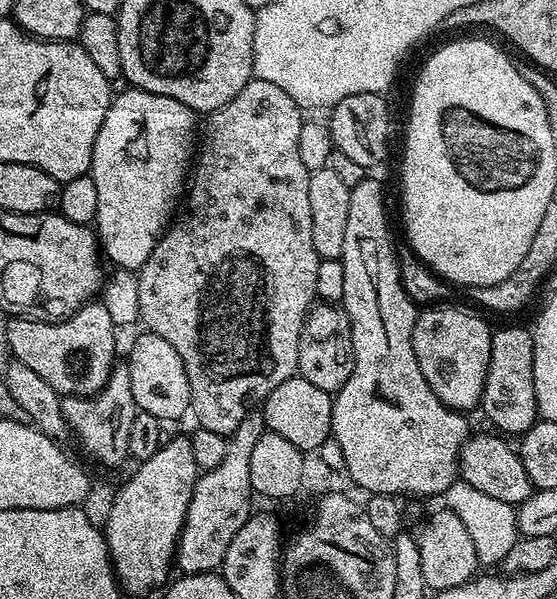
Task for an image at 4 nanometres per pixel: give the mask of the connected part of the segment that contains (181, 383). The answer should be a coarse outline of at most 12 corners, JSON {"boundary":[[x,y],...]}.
{"boundary":[[141,332],[126,364],[141,413],[161,423],[192,408],[182,355]]}

